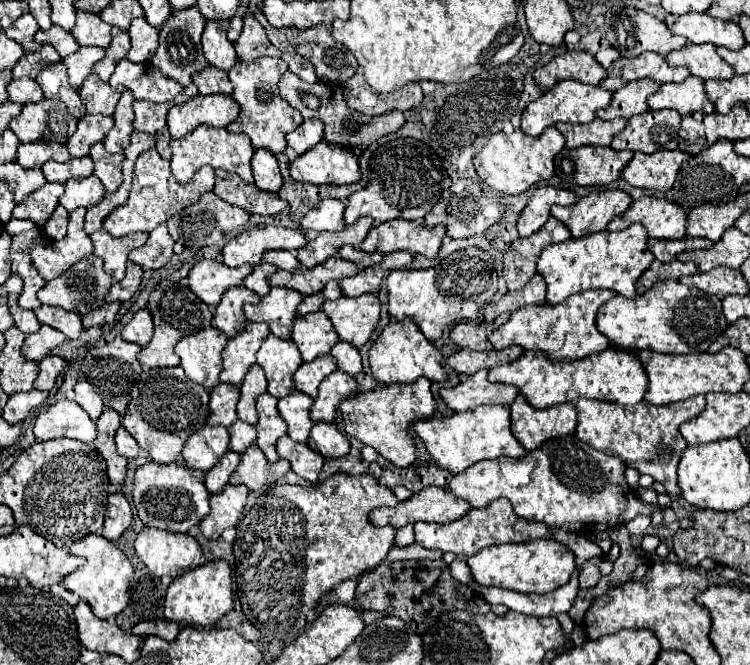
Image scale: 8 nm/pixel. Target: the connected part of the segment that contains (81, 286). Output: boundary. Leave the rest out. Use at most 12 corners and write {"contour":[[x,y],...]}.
{"contour":[[90,255],[48,281],[38,299],[80,315],[102,307],[112,287]]}

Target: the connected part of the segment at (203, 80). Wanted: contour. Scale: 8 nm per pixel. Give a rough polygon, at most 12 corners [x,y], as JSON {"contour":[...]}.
{"contour":[[212,65],[198,71],[192,83],[200,95],[232,95],[228,73]]}

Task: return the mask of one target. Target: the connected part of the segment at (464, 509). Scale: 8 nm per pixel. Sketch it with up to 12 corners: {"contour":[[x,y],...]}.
{"contour":[[442,487],[370,513],[374,527],[450,523],[472,509]]}

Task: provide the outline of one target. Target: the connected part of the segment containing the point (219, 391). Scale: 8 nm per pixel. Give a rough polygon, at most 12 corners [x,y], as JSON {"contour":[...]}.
{"contour":[[220,383],[210,391],[208,425],[238,421],[240,387]]}

